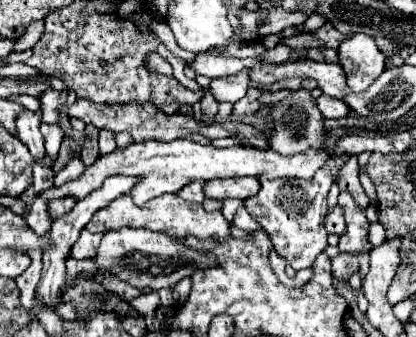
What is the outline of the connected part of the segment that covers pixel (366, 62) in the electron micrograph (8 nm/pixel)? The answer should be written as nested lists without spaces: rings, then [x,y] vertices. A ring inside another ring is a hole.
[[[353,34],[345,42],[341,42],[341,46],[339,46],[339,60],[341,60],[341,66],[345,70],[353,70],[353,72],[347,74],[347,84],[349,84],[349,88],[353,92],[363,92],[385,70],[385,64],[387,64],[385,54],[377,48],[375,40],[371,36],[367,36],[367,34]]]

